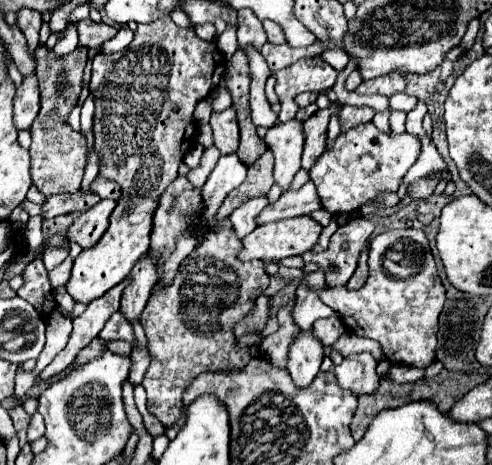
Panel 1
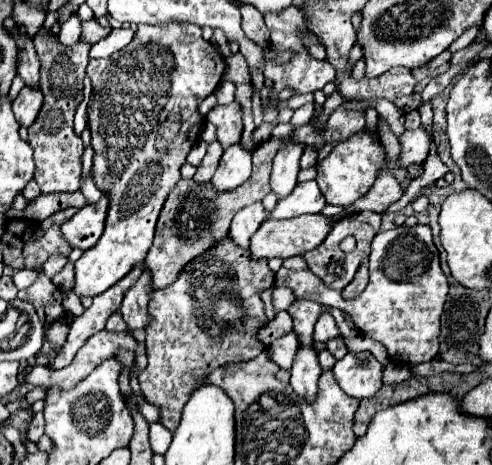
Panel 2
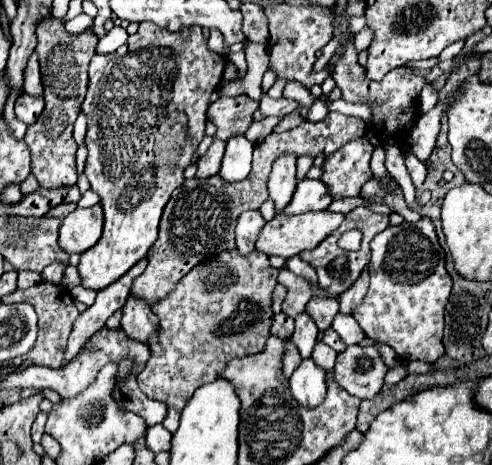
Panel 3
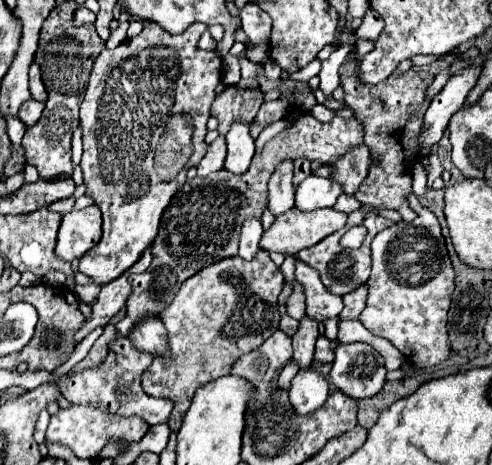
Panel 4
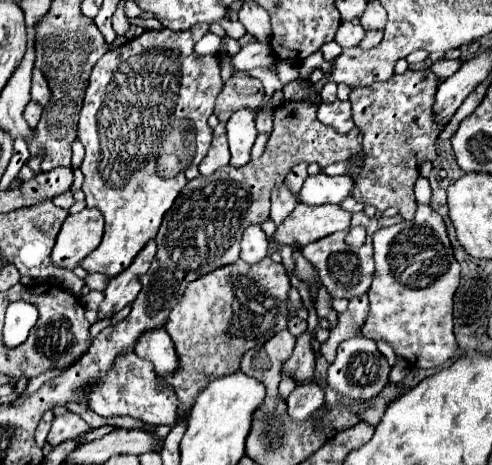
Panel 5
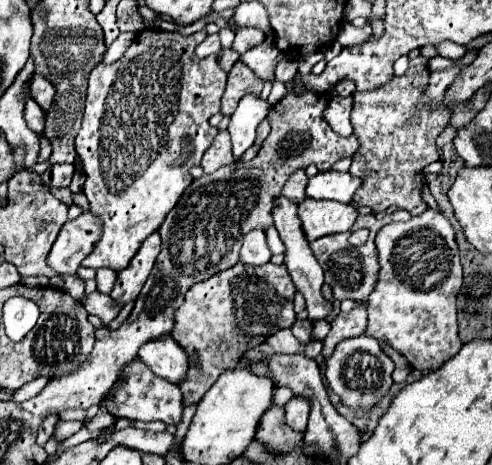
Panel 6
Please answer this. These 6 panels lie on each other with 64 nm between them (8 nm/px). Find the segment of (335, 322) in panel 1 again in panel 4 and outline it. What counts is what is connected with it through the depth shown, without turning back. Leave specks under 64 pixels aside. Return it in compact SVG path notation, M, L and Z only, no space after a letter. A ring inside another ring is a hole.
M300 262L296 264L296 280L300 280L300 284L304 286L304 294L306 294L306 314L314 320L324 320L330 316L338 316L340 314L340 302L342 298L332 296L330 292L324 290L322 280L318 276L318 272L314 268L310 268L308 264Z

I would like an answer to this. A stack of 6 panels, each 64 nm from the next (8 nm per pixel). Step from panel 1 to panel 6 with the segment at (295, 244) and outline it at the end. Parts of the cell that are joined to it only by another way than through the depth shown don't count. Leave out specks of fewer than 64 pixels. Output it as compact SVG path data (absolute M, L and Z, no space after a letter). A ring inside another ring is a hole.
M306 198L298 204L298 216L308 240L316 240L336 232L350 232L358 210L350 202Z

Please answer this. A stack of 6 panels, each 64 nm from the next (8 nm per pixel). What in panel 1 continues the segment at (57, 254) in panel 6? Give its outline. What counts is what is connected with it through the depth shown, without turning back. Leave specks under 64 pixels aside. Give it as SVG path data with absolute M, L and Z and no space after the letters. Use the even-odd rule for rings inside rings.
M100 200L86 212L82 212L68 228L68 240L80 244L82 248L92 248L108 228L108 216L116 206L114 200Z

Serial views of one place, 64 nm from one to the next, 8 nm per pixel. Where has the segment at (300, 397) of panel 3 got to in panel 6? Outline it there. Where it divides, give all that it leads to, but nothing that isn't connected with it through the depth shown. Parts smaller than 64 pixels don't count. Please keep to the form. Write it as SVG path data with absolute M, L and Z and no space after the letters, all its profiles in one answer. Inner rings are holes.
M292 398L286 404L286 424L294 430L304 434L306 432L306 422L308 422L308 400L300 400L300 398Z

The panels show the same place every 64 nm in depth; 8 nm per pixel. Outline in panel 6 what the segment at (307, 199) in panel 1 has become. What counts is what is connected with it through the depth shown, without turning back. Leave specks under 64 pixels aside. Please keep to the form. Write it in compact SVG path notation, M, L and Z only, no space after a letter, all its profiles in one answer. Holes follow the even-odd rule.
M326 170L318 172L314 178L308 180L306 196L316 200L338 200L338 202L350 202L354 192L362 186L362 180L352 176L350 172L336 172Z

